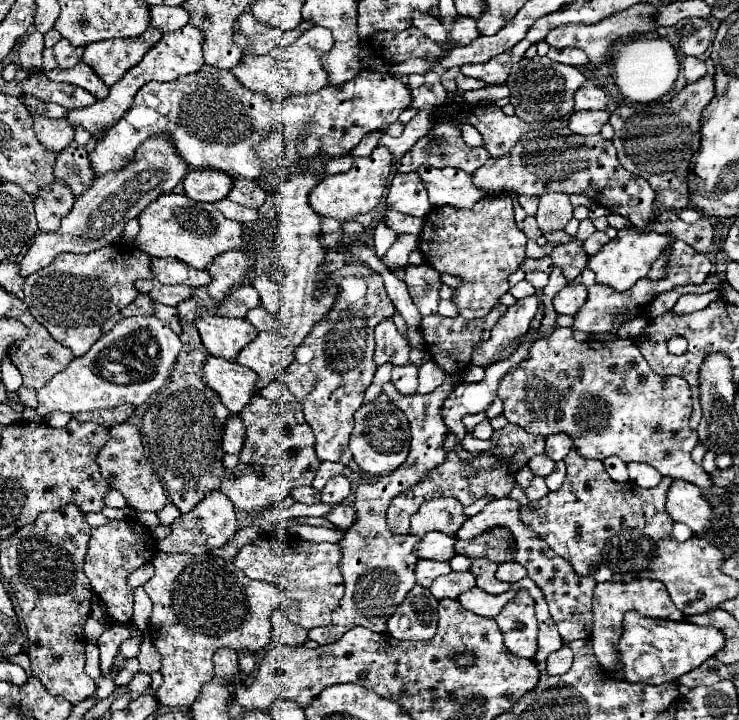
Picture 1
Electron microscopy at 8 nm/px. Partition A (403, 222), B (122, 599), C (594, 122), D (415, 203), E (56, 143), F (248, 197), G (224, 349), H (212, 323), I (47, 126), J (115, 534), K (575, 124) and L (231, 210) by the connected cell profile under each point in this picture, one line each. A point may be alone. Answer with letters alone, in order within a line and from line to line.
A
B J
C K
D
E I
F
G H
L

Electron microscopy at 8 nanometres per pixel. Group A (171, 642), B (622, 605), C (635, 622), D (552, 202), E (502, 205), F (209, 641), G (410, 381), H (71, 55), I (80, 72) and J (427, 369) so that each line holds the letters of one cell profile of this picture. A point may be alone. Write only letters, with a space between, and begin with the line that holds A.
A F
B
C
D
E
G
H
I
J

